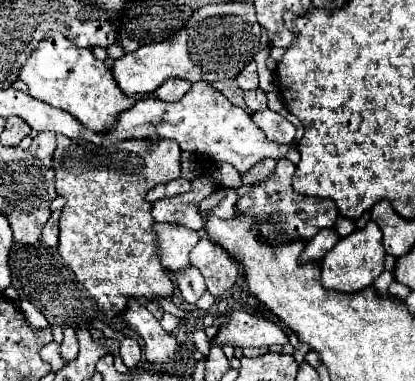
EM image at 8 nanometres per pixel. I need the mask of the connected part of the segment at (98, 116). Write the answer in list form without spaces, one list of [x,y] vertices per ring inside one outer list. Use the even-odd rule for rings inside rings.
[[[50,32],[38,44],[38,48],[20,70],[20,80],[28,86],[32,98],[72,114],[80,124],[98,134],[112,130],[120,112],[126,112],[138,100],[148,96],[124,96],[112,76],[112,70],[102,60],[98,60],[90,48],[78,48],[60,32]]]

